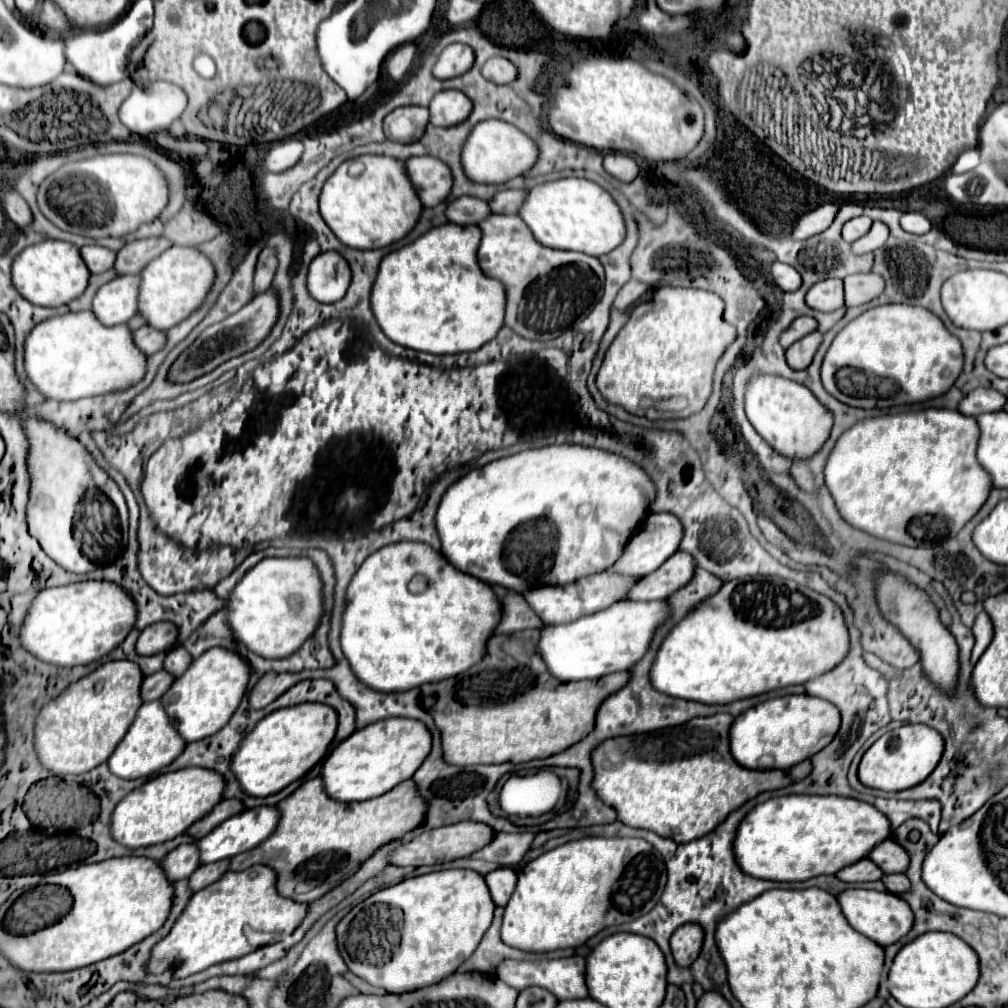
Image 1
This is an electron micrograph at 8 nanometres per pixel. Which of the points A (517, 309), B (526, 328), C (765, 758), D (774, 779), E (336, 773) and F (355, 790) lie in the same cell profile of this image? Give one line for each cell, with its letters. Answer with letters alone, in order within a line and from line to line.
A B
C
D
E F

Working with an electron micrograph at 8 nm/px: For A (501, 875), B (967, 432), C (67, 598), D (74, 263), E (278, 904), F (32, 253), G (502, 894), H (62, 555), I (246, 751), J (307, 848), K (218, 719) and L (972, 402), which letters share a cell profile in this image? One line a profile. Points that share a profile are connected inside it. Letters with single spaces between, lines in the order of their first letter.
A G
B
C
D F
E
H
I
J
K
L

